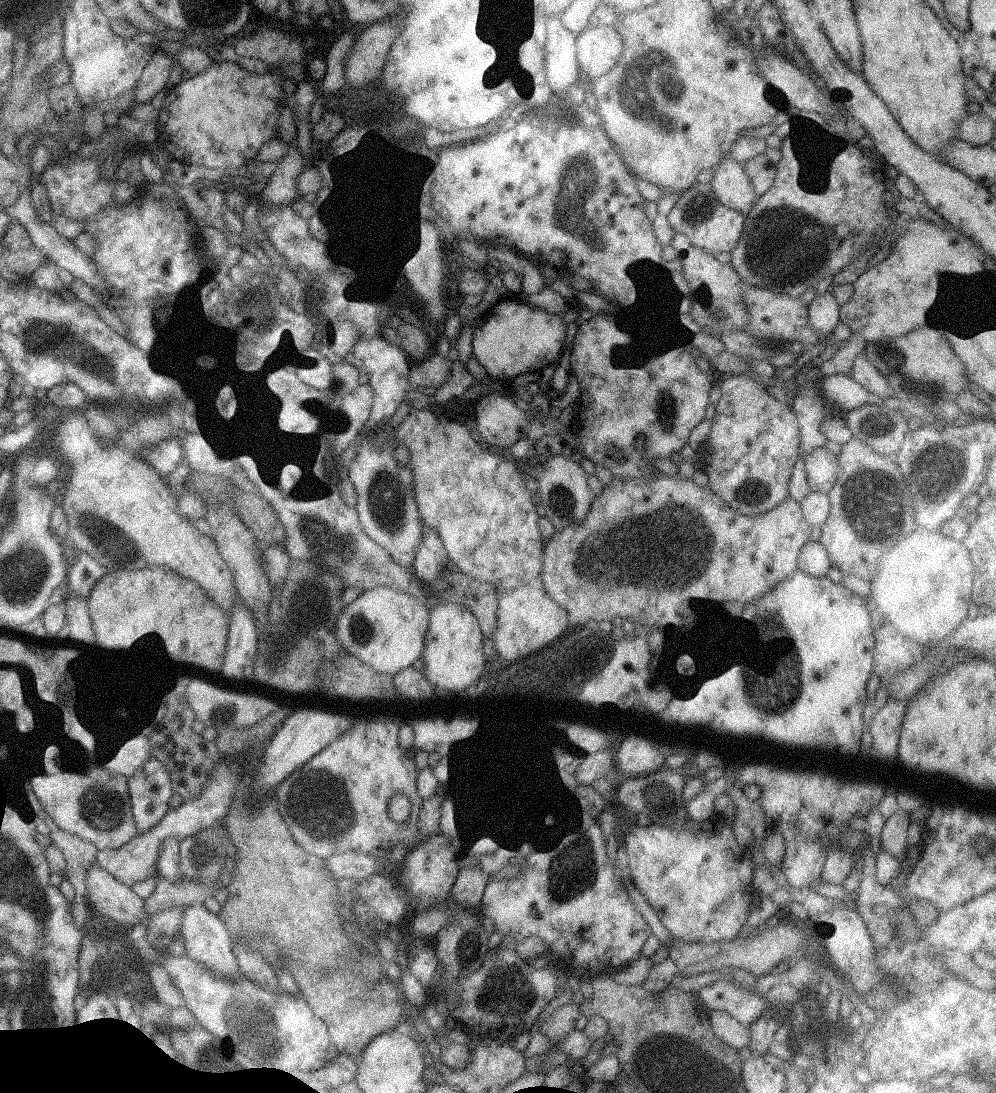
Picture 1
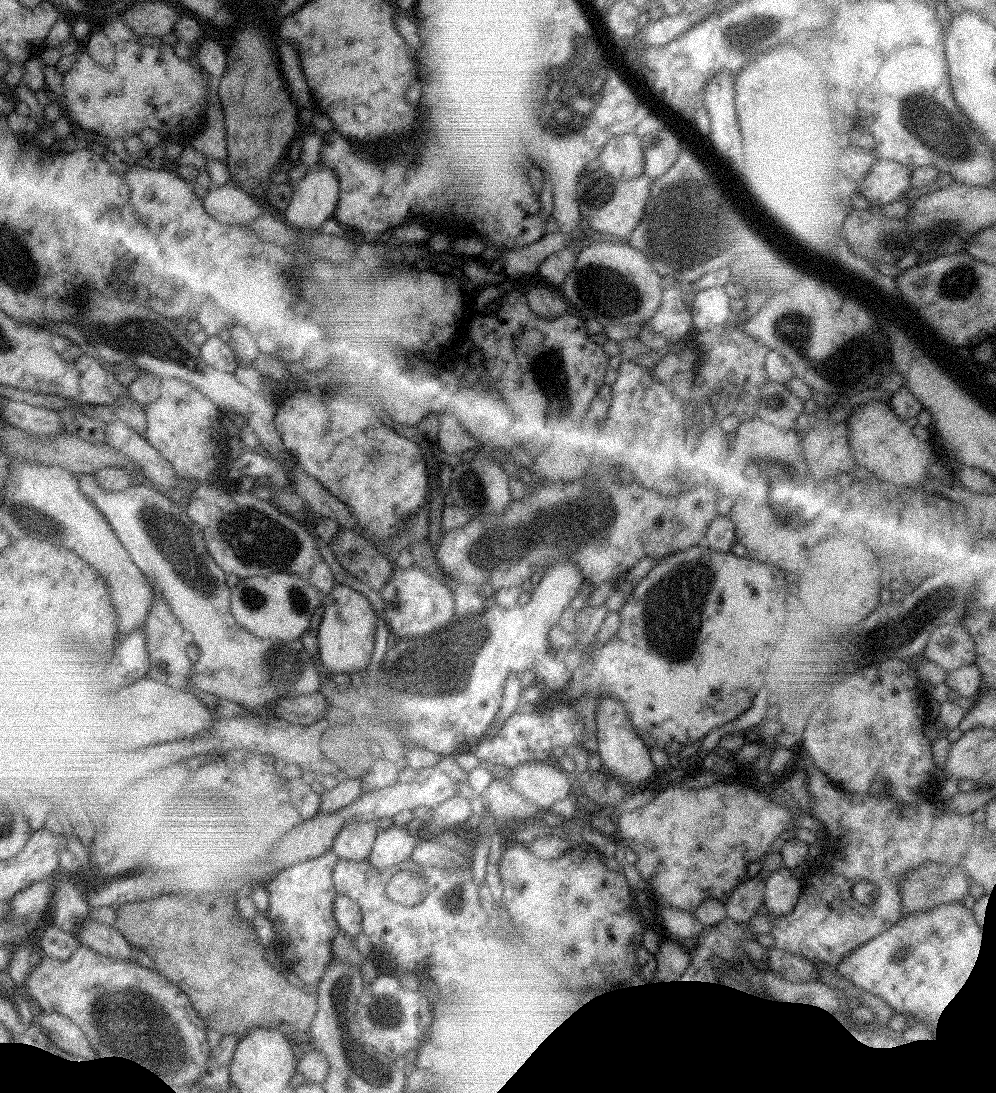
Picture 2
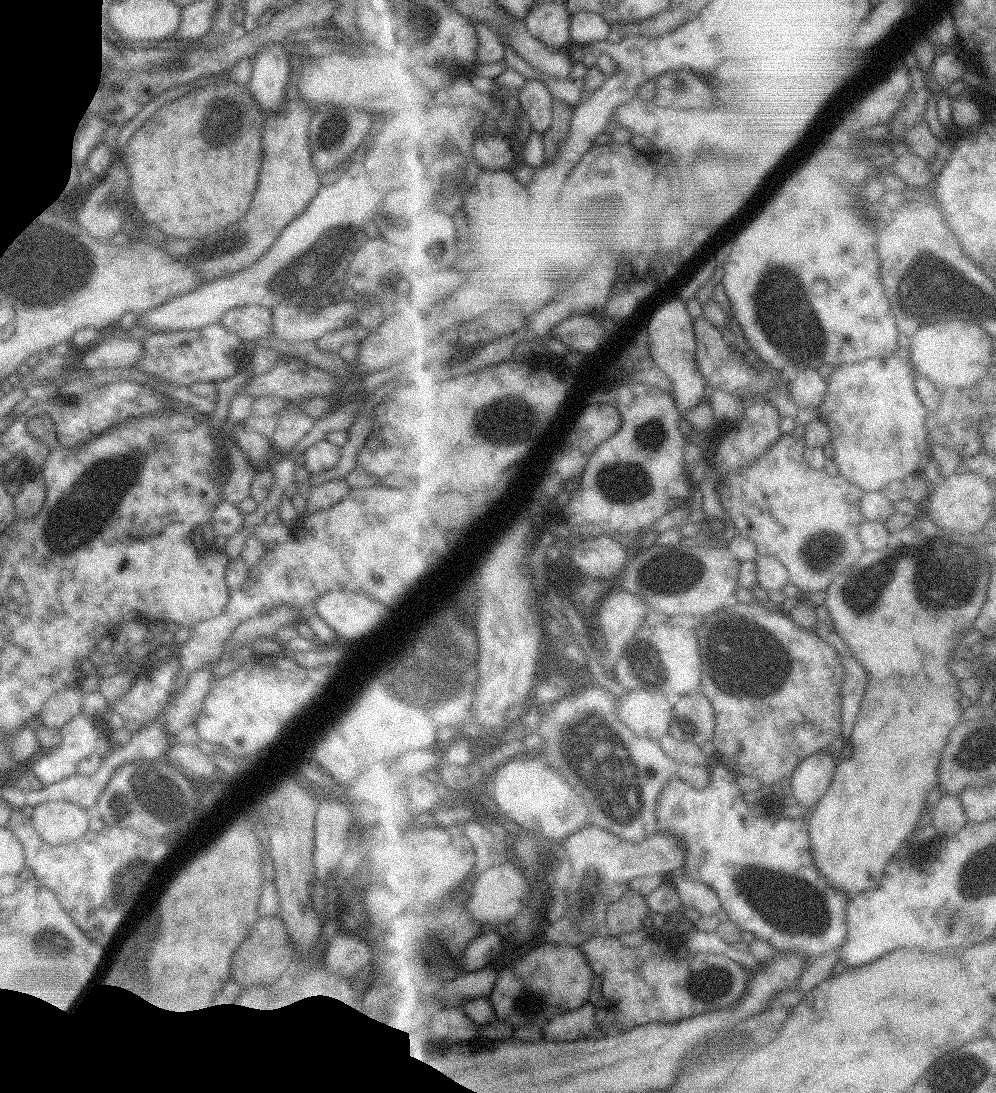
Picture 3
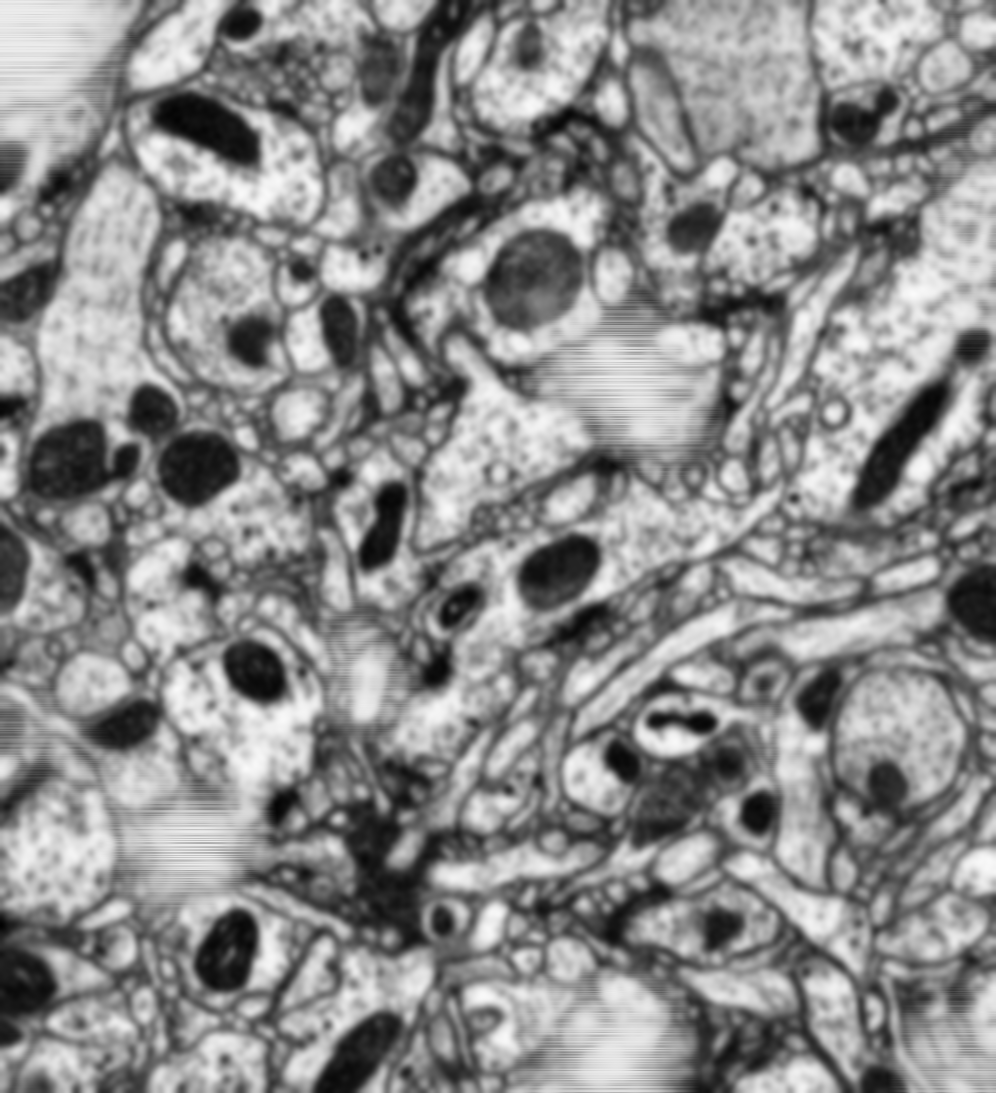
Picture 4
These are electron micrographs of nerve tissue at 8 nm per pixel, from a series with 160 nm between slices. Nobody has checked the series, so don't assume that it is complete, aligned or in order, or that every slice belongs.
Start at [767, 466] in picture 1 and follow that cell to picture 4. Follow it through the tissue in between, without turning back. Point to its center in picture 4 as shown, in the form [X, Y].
[228, 607]

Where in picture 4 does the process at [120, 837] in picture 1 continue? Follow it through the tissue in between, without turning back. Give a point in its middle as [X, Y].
[944, 928]

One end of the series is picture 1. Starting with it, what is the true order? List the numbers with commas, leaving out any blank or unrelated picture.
1, 2, 3, 4

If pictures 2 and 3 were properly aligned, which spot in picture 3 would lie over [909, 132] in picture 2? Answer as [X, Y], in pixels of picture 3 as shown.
[975, 851]

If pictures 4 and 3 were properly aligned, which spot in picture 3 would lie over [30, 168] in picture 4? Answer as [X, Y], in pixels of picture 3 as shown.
[948, 874]

